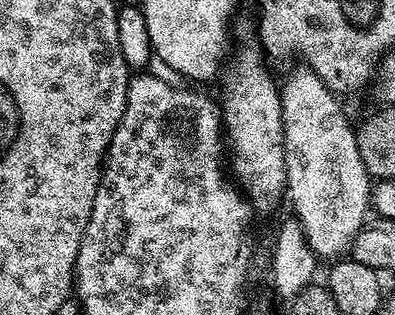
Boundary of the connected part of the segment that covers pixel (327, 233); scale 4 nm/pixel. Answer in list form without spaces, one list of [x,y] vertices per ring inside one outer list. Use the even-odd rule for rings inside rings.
[[[300,67],[300,68],[301,69],[293,72],[288,77],[286,83],[284,81],[284,83],[282,84],[281,90],[280,90],[280,95],[282,97],[282,109],[283,109],[283,144],[285,145],[285,163],[287,165],[287,189],[285,192],[285,195],[288,200],[291,198],[291,207],[293,210],[295,210],[295,211],[292,211],[294,218],[299,219],[301,225],[304,227],[305,237],[308,239],[308,244],[311,246],[311,248],[315,252],[316,256],[318,256],[318,258],[323,261],[324,261],[324,259],[327,259],[326,261],[335,261],[335,260],[338,260],[340,257],[346,256],[348,254],[348,252],[350,252],[352,250],[352,246],[354,244],[355,239],[358,236],[359,231],[362,230],[364,228],[365,224],[368,222],[369,218],[367,218],[367,211],[368,211],[368,215],[369,215],[369,208],[372,206],[372,203],[373,203],[373,180],[371,178],[371,175],[365,169],[365,161],[361,161],[361,153],[357,149],[357,137],[355,136],[356,128],[353,125],[351,127],[342,107],[339,105],[340,100],[338,99],[338,96],[335,95],[335,93],[333,91],[328,89],[328,87],[326,85],[324,85],[324,82],[321,81],[321,79],[319,77],[317,77],[317,75],[315,73],[313,73],[310,68],[308,68],[308,67]]]

